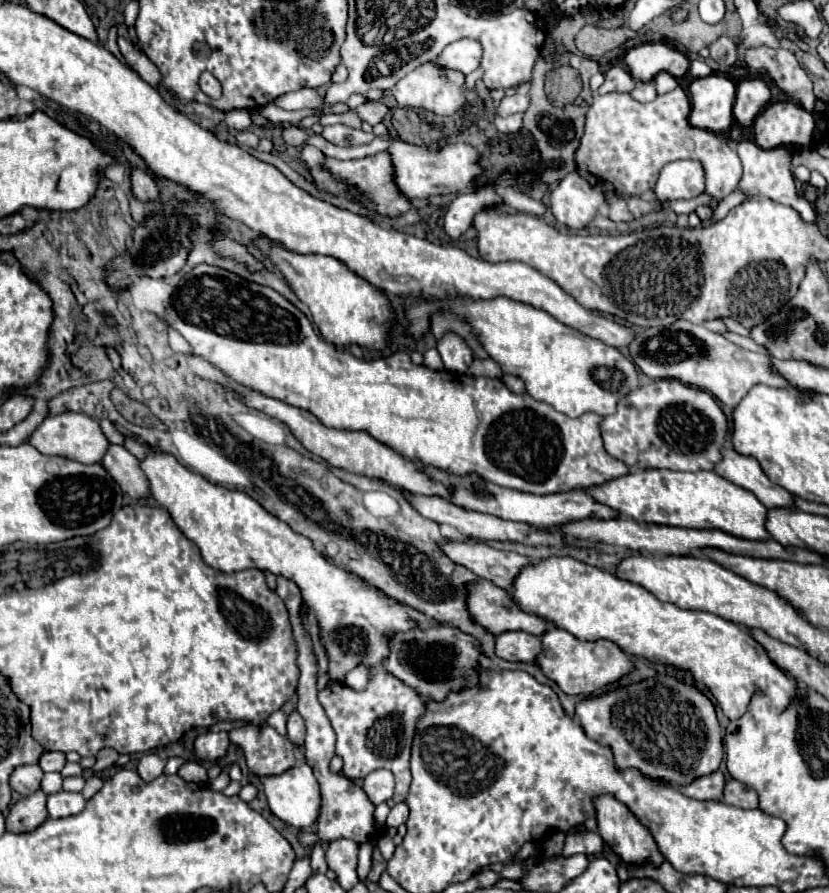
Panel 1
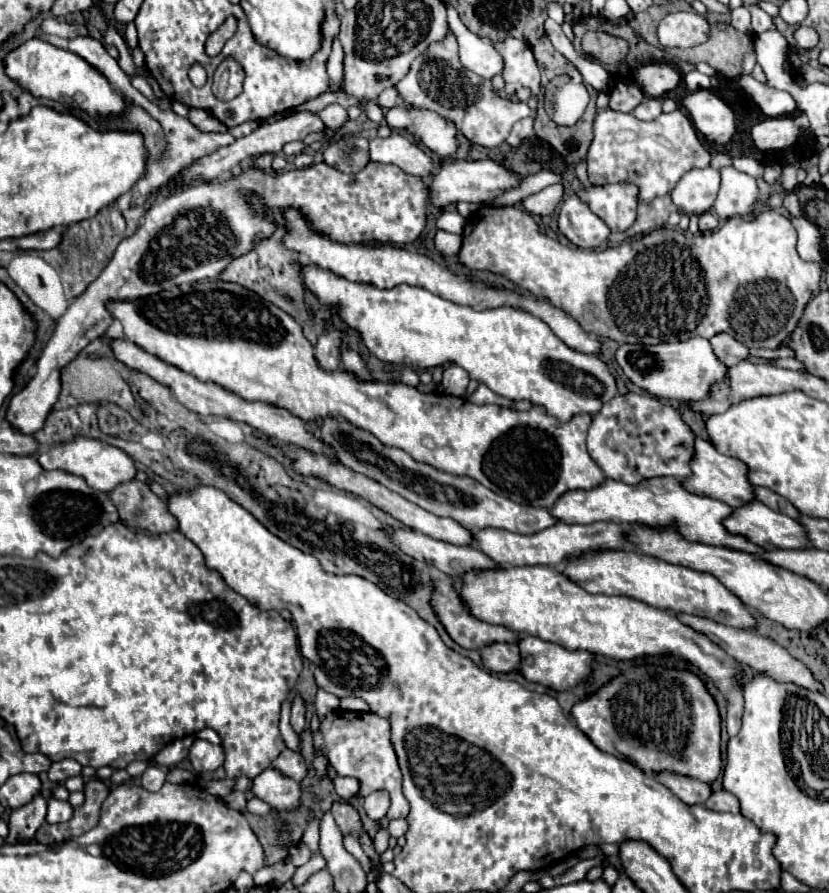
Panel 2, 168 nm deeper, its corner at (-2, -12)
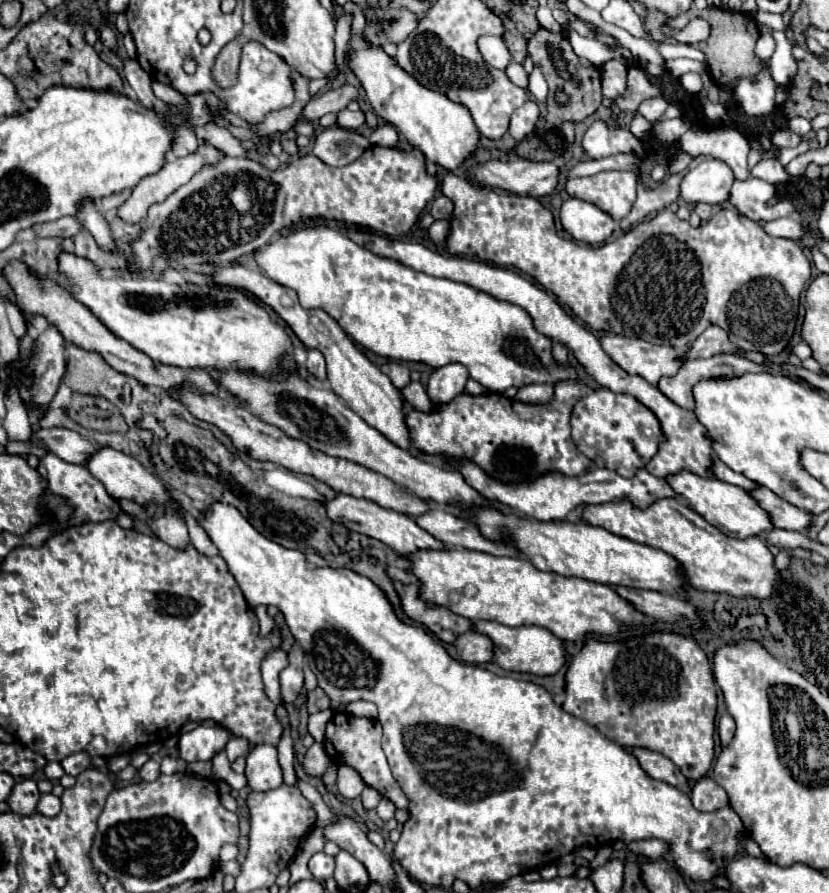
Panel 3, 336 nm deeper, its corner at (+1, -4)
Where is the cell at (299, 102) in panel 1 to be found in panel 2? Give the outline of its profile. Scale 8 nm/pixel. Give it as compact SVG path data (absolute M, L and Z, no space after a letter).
M337 103L327 105L325 109L317 111L317 115L319 115L319 119L323 119L325 127L329 127L329 129L339 129L341 125L347 123L347 111Z

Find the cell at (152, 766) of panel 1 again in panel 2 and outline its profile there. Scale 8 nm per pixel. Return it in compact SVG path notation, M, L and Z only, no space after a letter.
M149 765L145 769L145 773L141 775L141 785L147 789L147 791L159 791L165 783L165 769L157 767L157 765Z

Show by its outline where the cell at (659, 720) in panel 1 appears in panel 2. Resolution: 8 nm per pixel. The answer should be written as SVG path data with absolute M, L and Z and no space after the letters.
M633 665L593 697L577 703L571 715L597 749L611 751L645 773L671 771L703 783L713 783L721 773L719 711L703 681L689 671Z

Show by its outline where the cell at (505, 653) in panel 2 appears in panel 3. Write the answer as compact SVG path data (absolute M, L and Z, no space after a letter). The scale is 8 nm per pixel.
M466 631L464 635L458 635L454 641L454 647L462 661L466 663L488 663L492 661L492 649L494 643L476 631Z

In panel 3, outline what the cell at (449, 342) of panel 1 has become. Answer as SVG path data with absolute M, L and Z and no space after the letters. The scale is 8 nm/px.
M450 363L450 365L438 367L430 375L426 391L428 391L428 397L434 405L450 403L456 395L464 393L466 381L468 381L466 367L460 363Z

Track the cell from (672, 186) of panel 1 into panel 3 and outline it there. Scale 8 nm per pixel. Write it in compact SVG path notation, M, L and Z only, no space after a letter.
M708 159L686 173L680 185L680 195L688 203L718 205L728 201L732 183L732 169L720 159Z

